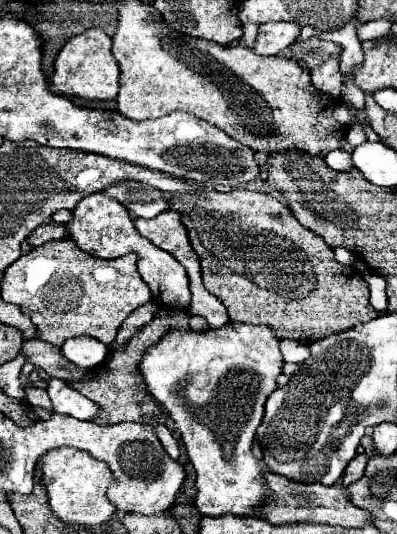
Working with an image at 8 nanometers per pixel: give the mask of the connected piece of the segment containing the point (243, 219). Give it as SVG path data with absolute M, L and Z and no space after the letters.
M194 184L210 190L210 202L194 202L194 198L178 198L178 194L174 194L170 208L178 210L184 218L192 248L200 258L204 288L226 306L230 320L248 324L266 322L274 326L280 338L314 344L378 316L378 310L370 306L370 290L362 274L356 272L354 266L338 264L332 248L318 234L304 228L284 202L246 188L220 194L208 184Z

